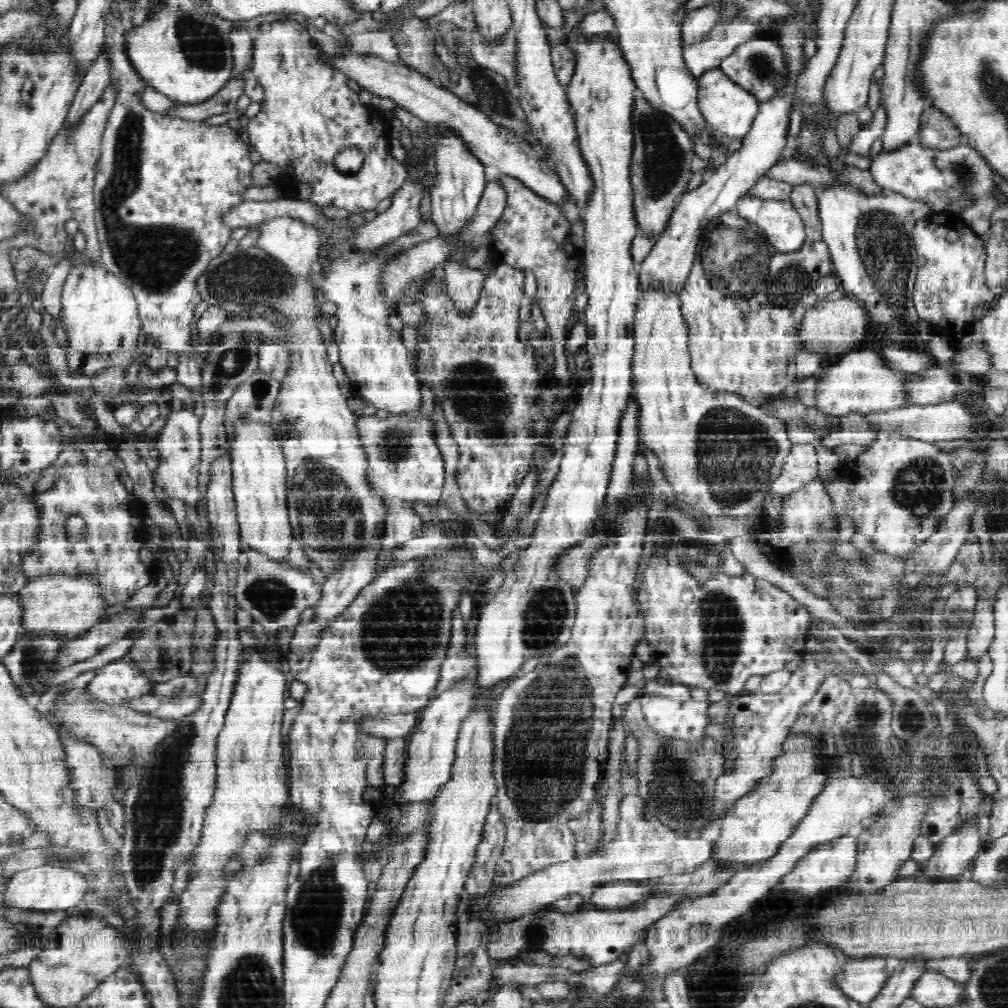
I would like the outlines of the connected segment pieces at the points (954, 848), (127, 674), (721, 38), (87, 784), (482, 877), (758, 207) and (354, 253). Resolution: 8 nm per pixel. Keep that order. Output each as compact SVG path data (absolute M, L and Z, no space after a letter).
M977 813L967 817L940 840L932 856L924 862L924 870L929 877L954 880L969 871L971 863L982 851L980 818L983 816Z
M128 661L109 662L102 667L96 677L87 685L91 694L103 698L106 702L126 705L130 696L146 694L154 683L138 670L130 668Z
M736 19L725 25L716 25L706 40L683 48L683 62L687 70L698 78L708 70L719 68L722 60L729 56L739 44L758 34L758 28L744 19Z
M61 733L62 742L65 744L67 750L66 762L70 769L70 784L77 790L77 803L88 808L94 808L102 813L102 818L109 822L110 827L116 831L121 837L125 835L125 811L122 805L114 801L110 788L113 788L114 775L102 766L102 761L98 749L91 748L88 743L74 739L72 735Z
M494 801L487 815L482 840L475 852L474 864L464 882L464 889L473 896L482 896L494 883L496 860L502 856L506 835L504 815Z
M748 194L738 200L735 209L742 218L758 224L780 252L797 251L805 243L805 221L792 198L762 199Z
M298 197L282 198L276 202L256 202L256 200L242 200L239 204L233 205L224 211L220 211L220 219L224 221L224 225L229 229L237 229L246 227L252 222L264 220L268 216L274 214L287 214L288 216L296 216L304 221L304 224L310 225L314 230L318 231L318 263L320 272L320 281L318 288L322 290L324 298L328 302L334 302L336 305L336 313L333 318L333 326L336 334L336 343L339 348L339 362L343 366L344 372L350 379L351 386L354 386L354 394L364 396L368 404L375 405L378 409L386 408L389 412L402 412L402 410L412 410L420 404L420 380L416 374L414 367L408 363L407 350L404 341L399 336L397 330L390 327L390 314L397 313L396 309L400 304L411 304L421 302L421 298L427 293L430 281L434 280L433 272L424 270L418 276L412 276L412 280L400 290L400 294L396 298L387 298L385 296L385 272L392 261L395 261L402 255L407 255L413 248L402 250L396 254L382 252L382 248L393 240L388 240L380 246L374 248L359 248L357 246L357 232L361 226L352 224L349 217L340 218L340 216L330 216L326 214L324 208L328 205L320 205L314 201L301 200Z

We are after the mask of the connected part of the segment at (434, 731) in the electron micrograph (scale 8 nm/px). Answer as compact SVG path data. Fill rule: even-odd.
M475 675L456 683L441 695L433 697L430 704L420 712L419 723L408 736L407 761L404 767L404 782L399 785L401 806L410 803L431 801L442 784L451 778L451 768L455 759L456 743L462 718L468 714L474 696L470 691L476 688Z

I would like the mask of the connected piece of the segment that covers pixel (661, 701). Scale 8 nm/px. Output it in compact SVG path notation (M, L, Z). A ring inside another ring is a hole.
M642 692L638 699L644 707L645 717L649 726L659 730L662 734L672 738L681 738L682 740L696 740L696 738L705 736L702 730L709 722L709 718L706 715L708 702L693 701L692 699L681 702L675 701L670 697L652 695L647 692Z

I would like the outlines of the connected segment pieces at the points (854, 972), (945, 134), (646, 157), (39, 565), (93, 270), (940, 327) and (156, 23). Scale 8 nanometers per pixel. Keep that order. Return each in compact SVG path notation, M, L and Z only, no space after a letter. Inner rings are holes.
M847 957L846 962L838 968L838 972L830 978L830 981L834 983L834 987L836 987L844 997L865 1006L876 998L876 994L882 990L882 986L884 986L884 982L887 978L884 958L873 957L857 960L853 957Z
M928 102L922 112L916 140L926 148L942 150L962 144L961 140L965 136L962 136L960 128L952 122L950 116L946 116L946 112L938 110L932 104L934 102Z
M644 98L633 106L635 143L631 162L634 221L644 238L658 238L668 226L674 209L684 196L688 181L697 168L695 139L672 116L655 109Z
M80 460L76 464L64 464L56 469L58 476L50 488L42 492L32 493L31 500L37 512L39 527L38 539L34 547L21 559L21 576L27 581L34 581L48 576L66 576L67 578L86 578L95 580L105 609L113 605L126 603L140 590L146 588L152 581L150 570L140 562L140 554L147 542L144 526L144 508L130 488L120 480L118 469L108 464L95 467ZM72 516L80 516L84 520L84 542L68 540L66 522Z
M103 265L71 269L61 292L60 320L64 324L69 348L84 352L85 357L135 350L141 329L135 294Z
M943 209L932 212L930 215L922 216L914 222L913 239L917 247L918 266L917 283L913 292L913 301L919 317L930 322L934 335L940 336L950 342L950 348L958 348L960 341L974 324L976 312L982 308L987 310L994 308L998 295L990 291L986 285L984 266L986 266L987 250L984 238L971 230L960 213Z
M164 4L129 32L127 52L140 77L153 90L172 102L184 105L205 103L222 92L233 78L230 30L230 21L218 15L209 15L194 7L174 11Z

